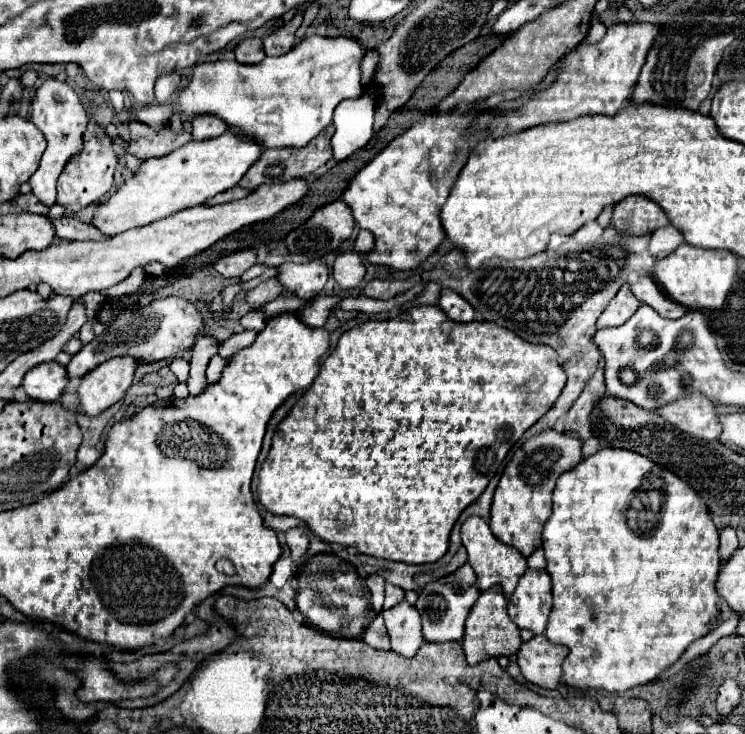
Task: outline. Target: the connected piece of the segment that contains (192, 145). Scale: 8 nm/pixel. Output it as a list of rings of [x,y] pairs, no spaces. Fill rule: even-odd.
[[[228,131],[212,141],[188,141],[170,155],[140,163],[132,179],[118,185],[106,203],[96,205],[90,225],[94,225],[102,235],[112,237],[122,231],[168,217],[176,211],[202,205],[206,199],[238,185],[238,181],[256,163],[262,151],[264,149],[260,149],[260,145],[252,145],[252,141],[240,141]]]

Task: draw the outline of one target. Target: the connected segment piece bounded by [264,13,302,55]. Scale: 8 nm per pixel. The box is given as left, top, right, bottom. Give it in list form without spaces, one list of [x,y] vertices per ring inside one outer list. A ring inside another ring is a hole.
[[[298,13],[282,29],[274,31],[272,35],[268,35],[264,39],[264,51],[266,51],[266,55],[284,55],[284,53],[288,53],[294,47],[294,35],[296,35],[296,29],[300,27],[300,23],[302,23],[302,15]]]

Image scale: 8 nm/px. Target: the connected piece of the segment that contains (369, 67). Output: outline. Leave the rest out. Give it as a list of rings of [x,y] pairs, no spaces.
[[[370,51],[368,55],[362,57],[362,63],[360,63],[360,69],[362,69],[362,87],[364,87],[364,89],[366,89],[366,75],[372,77],[374,65],[376,65],[376,53]]]

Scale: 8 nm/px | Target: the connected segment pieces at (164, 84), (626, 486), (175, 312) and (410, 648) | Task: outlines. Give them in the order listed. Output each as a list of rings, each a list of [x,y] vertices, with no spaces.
[[[170,73],[170,75],[160,75],[158,81],[156,81],[156,101],[158,103],[168,103],[174,95],[174,91],[178,89],[180,85],[180,75],[178,73]]]
[[[600,449],[596,455],[584,459],[576,469],[564,473],[554,489],[552,497],[552,515],[548,517],[544,525],[544,553],[548,561],[548,573],[552,577],[552,595],[554,595],[554,607],[548,619],[546,637],[552,643],[566,645],[570,649],[568,657],[564,659],[564,683],[576,689],[604,689],[610,693],[616,691],[628,691],[632,687],[644,685],[658,677],[666,667],[670,667],[678,657],[686,651],[686,647],[704,637],[712,629],[712,621],[718,615],[718,603],[720,595],[716,593],[716,577],[720,571],[720,555],[718,555],[718,529],[708,513],[704,509],[704,501],[696,495],[694,489],[688,489],[684,481],[680,481],[674,473],[668,473],[668,469],[662,469],[660,465],[648,461],[646,457],[640,457],[638,453],[632,453],[628,449]]]
[[[162,297],[154,299],[152,303],[144,307],[132,307],[124,309],[108,327],[102,335],[94,337],[88,345],[84,345],[70,361],[66,367],[68,377],[72,383],[82,379],[86,373],[96,369],[100,363],[114,359],[114,357],[136,357],[138,363],[156,363],[170,359],[178,353],[192,351],[198,333],[204,331],[204,321],[202,313],[198,307],[186,299],[180,297]]]
[[[400,601],[392,609],[384,611],[382,617],[392,641],[392,651],[402,657],[414,657],[424,643],[420,613],[416,613],[416,609],[406,601]]]

